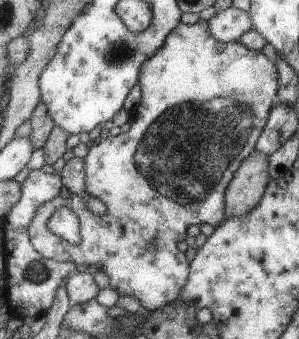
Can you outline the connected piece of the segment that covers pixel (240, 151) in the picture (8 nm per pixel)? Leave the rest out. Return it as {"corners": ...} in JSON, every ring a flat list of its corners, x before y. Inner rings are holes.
{"corners":[[199,19,194,24,185,25,177,24,177,26,169,32,165,42,153,52,152,55,146,57,144,63,141,64,140,78,138,86,140,88,140,99,130,112,130,122,128,132,119,133,117,136,100,139,88,148,84,160,85,173,85,190,82,195,70,195,68,200,64,202,66,206,74,212,79,220,80,242,77,245,68,245,66,241,62,241,59,236,52,234,47,227,47,220,52,214,52,200,47,200,46,204,39,204,33,218,30,219,27,233,30,244,46,259,52,259,56,262,72,261,78,264,87,265,94,264,99,267,98,271,104,272,109,278,109,287,112,288,119,296,131,296,138,300,141,308,148,311,159,309,166,303,176,299,181,288,185,284,185,280,189,274,189,264,186,262,184,253,178,251,176,244,180,240,186,238,186,228,190,224,210,224,217,227,225,218,225,191,228,188,230,179,236,174,236,170,241,166,242,162,248,158,249,154,256,147,256,142,260,138,262,130,269,116,270,107,275,101,277,89,277,72,276,67,268,58,264,58,261,51,254,52,246,48,238,41,223,43,217,41,209,32,208,21],[84,196,92,196,98,198,106,207,105,214,95,215,86,209,84,205]]}

